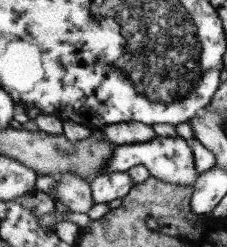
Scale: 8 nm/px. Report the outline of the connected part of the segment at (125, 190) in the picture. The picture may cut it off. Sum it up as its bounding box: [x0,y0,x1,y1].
[89,171,134,203]

